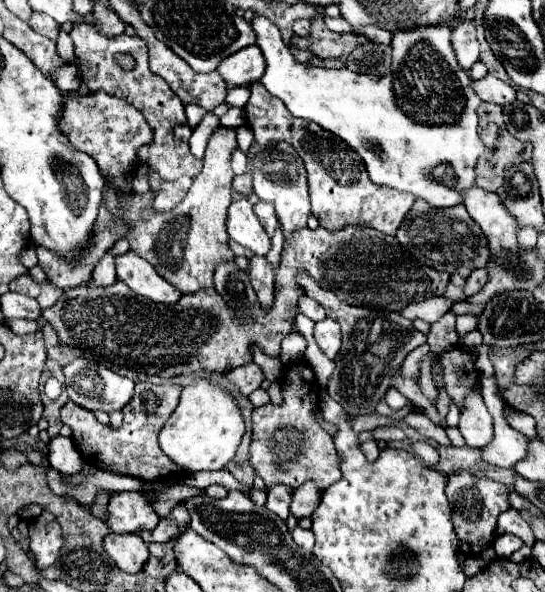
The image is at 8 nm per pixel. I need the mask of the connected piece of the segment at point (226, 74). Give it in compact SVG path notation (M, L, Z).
M247 46L239 50L239 54L231 54L225 58L217 72L223 76L227 86L245 86L257 82L265 72L265 56L259 46Z

